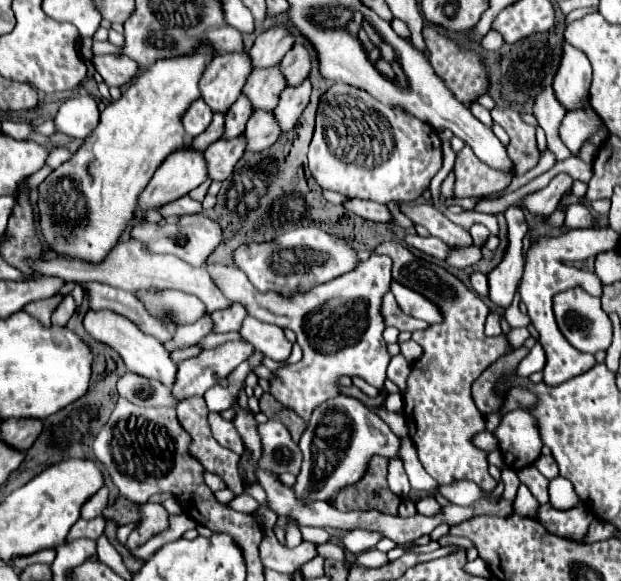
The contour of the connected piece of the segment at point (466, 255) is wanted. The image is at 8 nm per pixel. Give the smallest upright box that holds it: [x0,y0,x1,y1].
[446,245,482,269]

